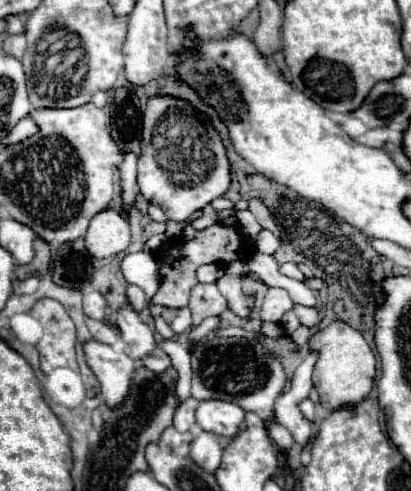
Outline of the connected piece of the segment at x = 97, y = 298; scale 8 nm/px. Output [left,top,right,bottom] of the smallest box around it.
[84,292,106,320]

